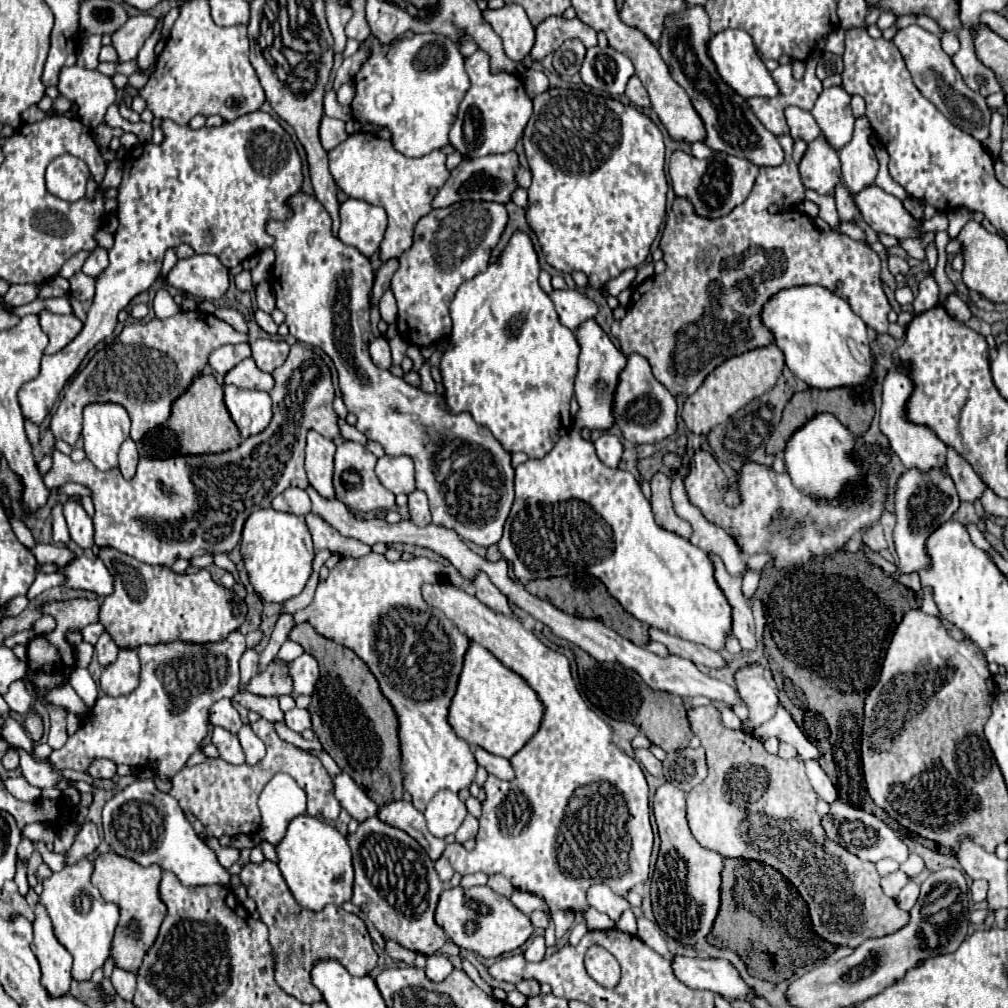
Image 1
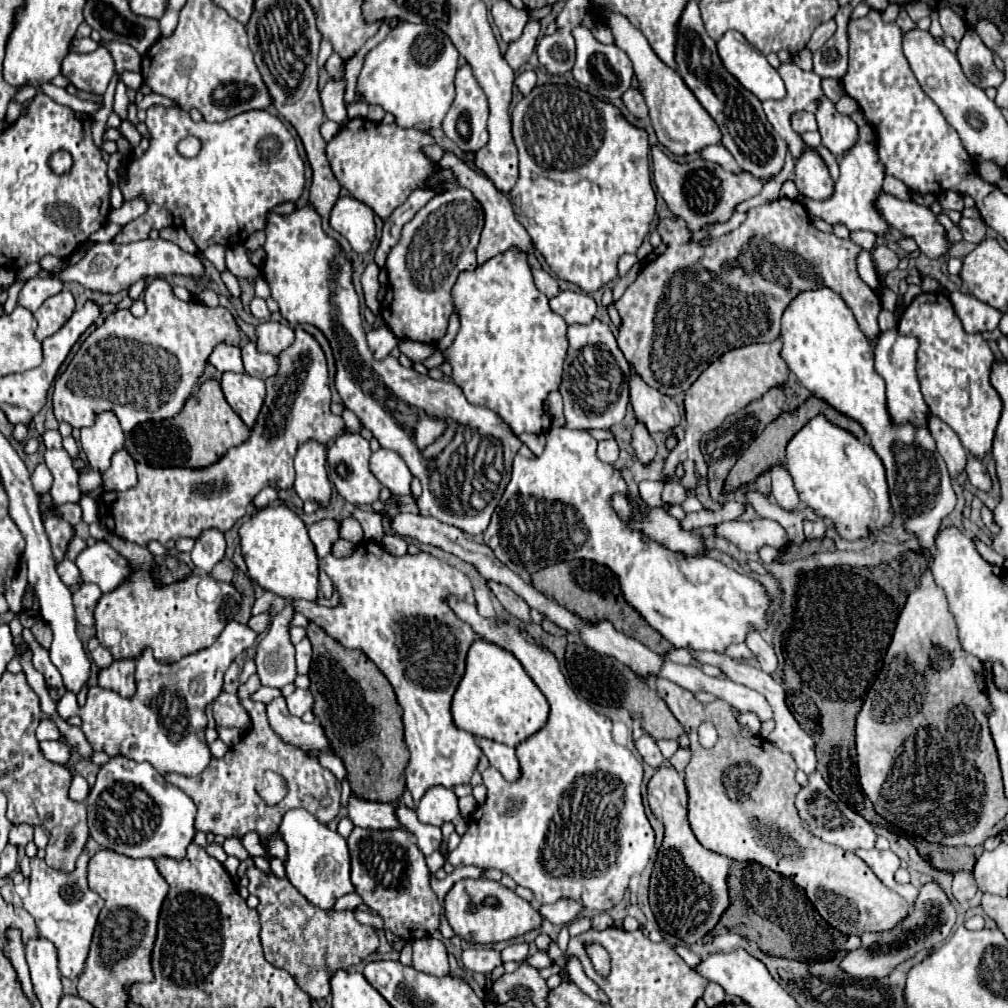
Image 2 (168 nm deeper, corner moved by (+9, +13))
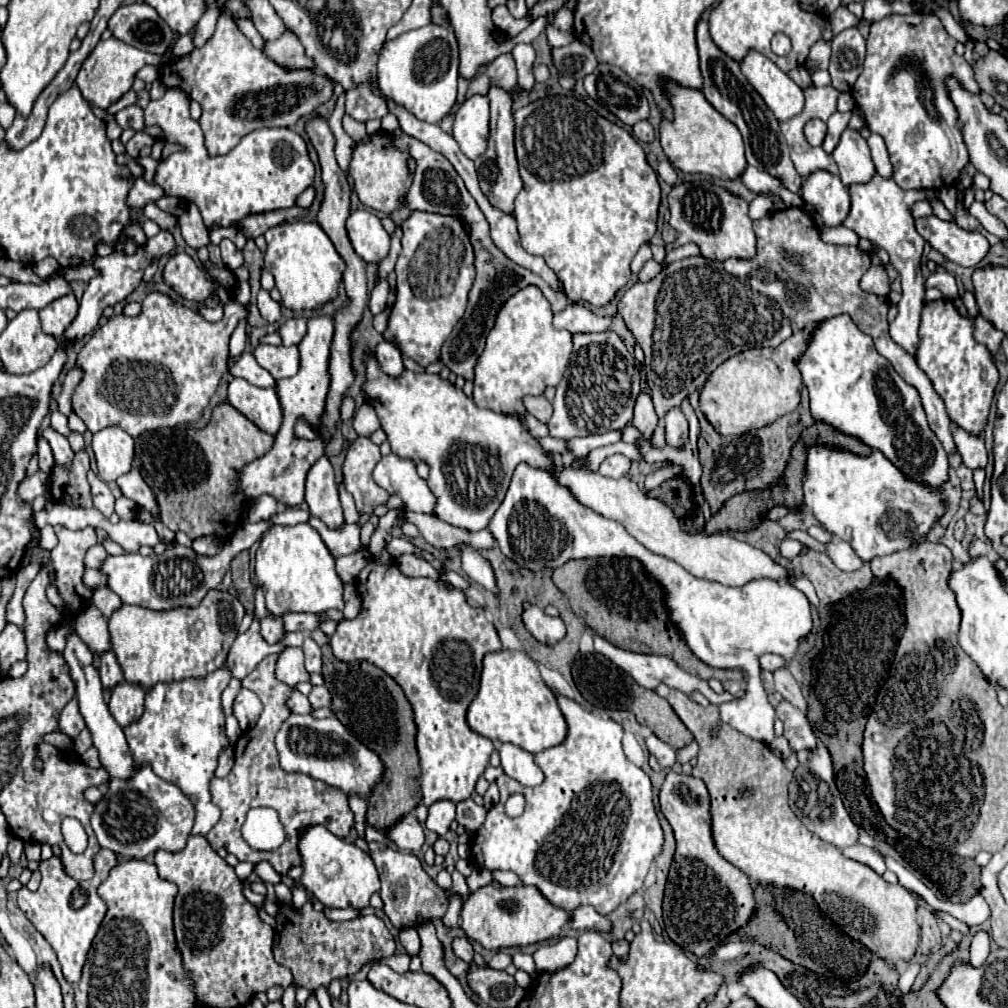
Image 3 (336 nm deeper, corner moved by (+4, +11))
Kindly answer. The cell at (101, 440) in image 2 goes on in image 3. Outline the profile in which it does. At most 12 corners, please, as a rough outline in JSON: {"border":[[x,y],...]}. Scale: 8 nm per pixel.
{"border":[[123,429],[93,435],[99,477],[109,483],[133,467],[135,441]]}

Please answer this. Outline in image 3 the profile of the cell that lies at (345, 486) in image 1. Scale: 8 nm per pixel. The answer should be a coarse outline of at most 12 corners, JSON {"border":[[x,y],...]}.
{"border":[[359,437],[345,453],[345,489],[359,515],[389,499],[371,477],[379,445]]}

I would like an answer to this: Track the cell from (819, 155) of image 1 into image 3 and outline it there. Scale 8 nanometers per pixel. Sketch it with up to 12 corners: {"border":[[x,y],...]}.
{"border":[[815,171],[803,183],[827,227],[839,227],[849,191],[837,175]]}

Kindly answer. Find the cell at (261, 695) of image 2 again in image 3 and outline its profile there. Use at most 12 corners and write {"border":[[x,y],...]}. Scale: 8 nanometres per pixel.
{"border":[[299,691],[287,699],[293,713],[313,713],[311,703]]}

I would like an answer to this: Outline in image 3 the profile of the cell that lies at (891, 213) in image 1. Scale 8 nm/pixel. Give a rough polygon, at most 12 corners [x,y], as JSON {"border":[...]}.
{"border":[[935,215],[917,219],[921,237],[945,258],[977,267],[989,241]]}

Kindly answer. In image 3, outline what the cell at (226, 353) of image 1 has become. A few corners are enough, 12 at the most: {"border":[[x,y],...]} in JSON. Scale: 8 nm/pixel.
{"border":[[243,353],[231,375],[257,387],[275,387],[275,379],[253,353]]}

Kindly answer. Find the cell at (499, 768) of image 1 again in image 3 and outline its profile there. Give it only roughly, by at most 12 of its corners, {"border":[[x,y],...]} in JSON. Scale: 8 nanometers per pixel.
{"border":[[517,745],[499,747],[501,767],[523,785],[543,783],[531,753]]}

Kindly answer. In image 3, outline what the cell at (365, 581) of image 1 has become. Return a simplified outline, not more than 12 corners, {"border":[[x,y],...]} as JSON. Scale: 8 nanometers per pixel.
{"border":[[371,561],[331,637],[413,705],[423,803],[465,801],[493,743],[467,725],[501,651],[459,589]]}

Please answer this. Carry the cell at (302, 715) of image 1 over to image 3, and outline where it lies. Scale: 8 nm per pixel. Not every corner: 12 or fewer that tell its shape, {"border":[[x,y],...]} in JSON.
{"border":[[313,687],[309,693],[313,709],[329,707],[327,687]]}

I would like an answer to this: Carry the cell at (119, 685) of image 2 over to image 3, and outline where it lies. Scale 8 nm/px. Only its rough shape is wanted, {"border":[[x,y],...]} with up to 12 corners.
{"border":[[119,683],[111,691],[109,711],[121,727],[143,715],[145,691]]}

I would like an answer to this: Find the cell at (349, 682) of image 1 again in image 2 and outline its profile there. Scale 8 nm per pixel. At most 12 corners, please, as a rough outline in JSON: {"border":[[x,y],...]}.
{"border":[[316,623],[312,711],[352,793],[396,801],[408,749],[392,685]]}

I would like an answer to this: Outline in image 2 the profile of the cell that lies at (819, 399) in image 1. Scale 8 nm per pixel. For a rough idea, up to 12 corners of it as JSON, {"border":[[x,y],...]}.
{"border":[[814,395],[766,425],[724,481],[726,489],[782,463],[786,443],[812,417],[866,441],[858,421]]}

